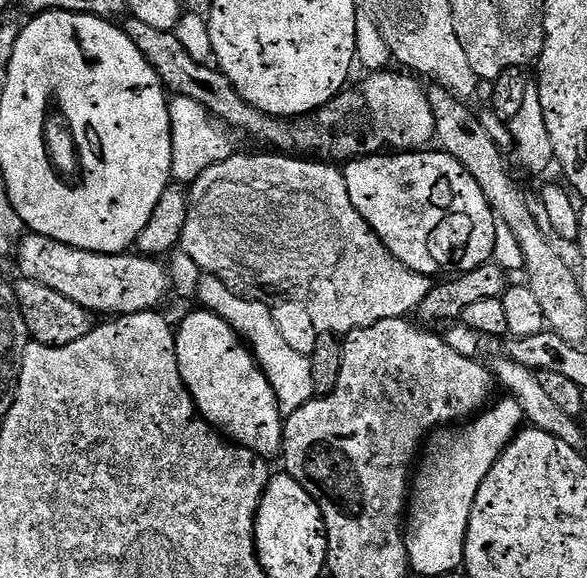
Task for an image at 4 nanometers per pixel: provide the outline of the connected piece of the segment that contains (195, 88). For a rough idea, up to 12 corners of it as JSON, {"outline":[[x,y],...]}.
{"outline":[[128,17],[164,90],[291,156],[343,164],[436,141],[428,91],[371,72],[313,117],[253,108],[174,30]]}

